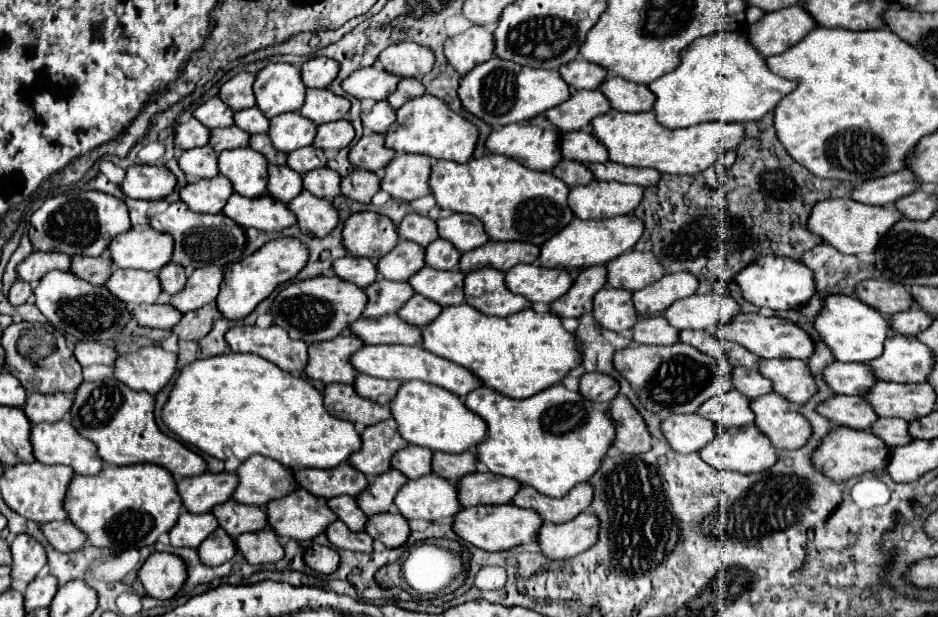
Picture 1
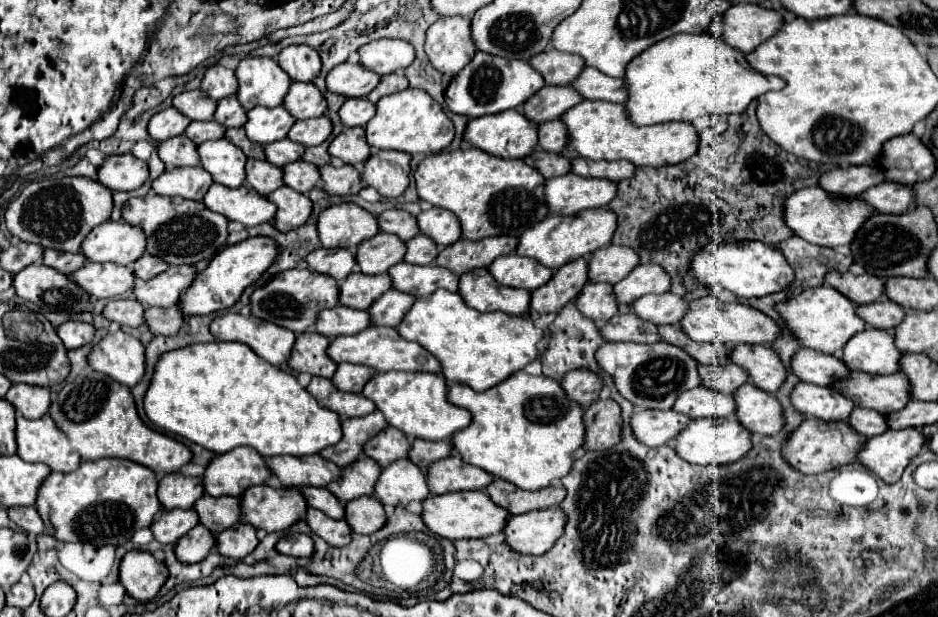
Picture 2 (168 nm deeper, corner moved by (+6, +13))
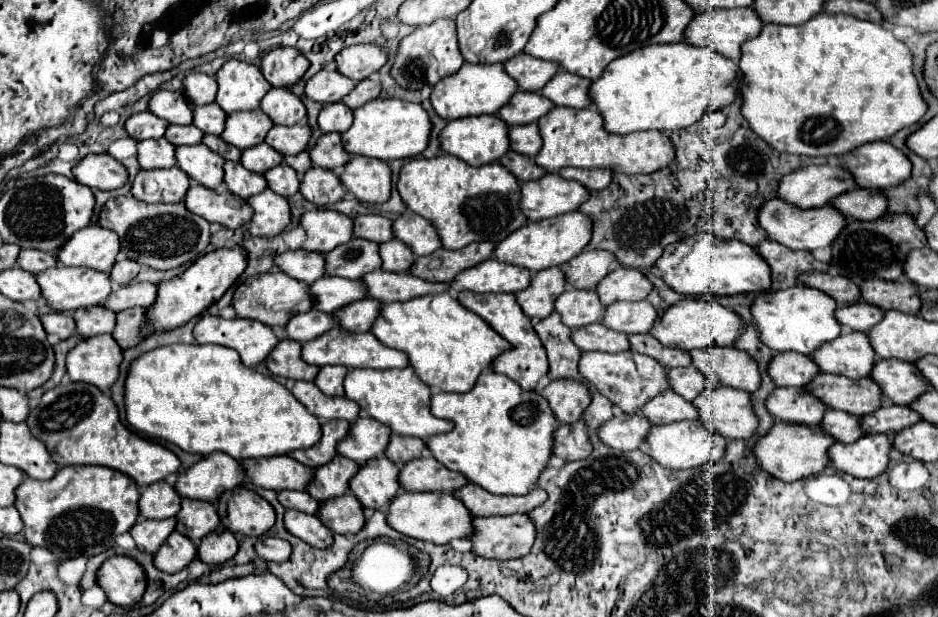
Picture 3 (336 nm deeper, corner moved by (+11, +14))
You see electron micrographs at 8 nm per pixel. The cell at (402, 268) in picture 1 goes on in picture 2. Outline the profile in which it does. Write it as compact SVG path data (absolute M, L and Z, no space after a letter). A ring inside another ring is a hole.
M378 233L372 239L364 241L358 247L356 263L360 265L360 271L366 275L378 275L386 273L392 265L400 263L406 255L406 243L400 237L394 237L390 233Z

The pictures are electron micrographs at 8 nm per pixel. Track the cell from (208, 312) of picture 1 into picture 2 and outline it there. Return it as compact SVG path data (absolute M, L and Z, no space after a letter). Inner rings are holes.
M172 305L168 309L148 307L146 323L154 335L176 335L186 323L186 317L178 305Z

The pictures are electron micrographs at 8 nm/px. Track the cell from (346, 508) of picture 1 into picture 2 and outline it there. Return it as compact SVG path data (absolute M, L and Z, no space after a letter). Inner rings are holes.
M304 487L302 491L310 507L324 511L332 519L344 519L344 505L334 493L330 493L324 487Z

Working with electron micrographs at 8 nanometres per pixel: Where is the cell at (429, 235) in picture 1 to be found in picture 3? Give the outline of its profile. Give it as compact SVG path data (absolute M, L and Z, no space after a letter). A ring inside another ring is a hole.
M365 214L365 216L353 218L353 236L371 240L377 244L383 244L393 238L389 228L391 228L391 220L379 214Z

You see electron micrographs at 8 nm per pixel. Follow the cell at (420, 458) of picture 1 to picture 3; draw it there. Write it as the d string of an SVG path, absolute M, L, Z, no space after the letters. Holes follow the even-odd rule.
M359 416L347 436L337 444L337 454L357 462L365 464L365 460L371 460L373 456L379 456L385 452L385 444L389 442L389 428L385 424L369 418L369 416Z

